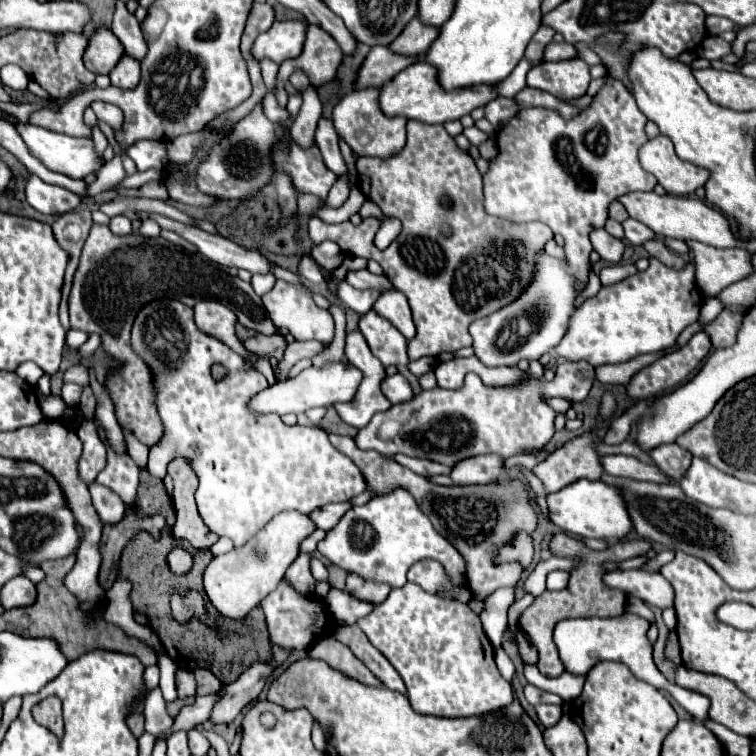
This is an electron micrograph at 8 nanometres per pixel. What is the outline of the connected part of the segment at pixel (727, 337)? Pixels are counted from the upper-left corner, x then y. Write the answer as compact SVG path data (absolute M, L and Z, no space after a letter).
M724 308L720 316L706 326L706 332L712 338L714 348L724 348L728 344L734 344L734 336L738 332L740 320L742 320L742 314L732 314L730 310Z

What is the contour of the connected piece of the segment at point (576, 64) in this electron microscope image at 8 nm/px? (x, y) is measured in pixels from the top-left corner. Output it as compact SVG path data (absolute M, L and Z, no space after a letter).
M582 58L542 62L528 72L528 86L546 90L558 100L574 100L586 94L590 84L588 64Z

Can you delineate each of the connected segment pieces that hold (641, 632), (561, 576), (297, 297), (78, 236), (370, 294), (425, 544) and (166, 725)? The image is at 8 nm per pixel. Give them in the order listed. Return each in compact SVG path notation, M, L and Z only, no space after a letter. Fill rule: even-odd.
M629 612L613 618L574 618L574 620L562 620L562 622L558 622L558 626L554 630L554 642L558 646L560 658L562 658L562 662L564 662L568 672L572 672L572 674L586 674L598 662L604 662L604 660L622 662L622 664L626 664L630 668L630 672L636 678L656 686L658 690L670 692L674 696L674 700L684 710L688 710L694 718L706 722L708 720L710 700L706 700L706 696L702 696L698 692L690 692L690 690L680 688L676 684L670 684L658 672L658 668L654 666L654 662L652 662L652 642L646 636L650 624L646 623L645 619Z
M554 570L548 574L548 580L546 580L546 588L548 590L564 590L566 584L570 580L570 572L564 572L564 570Z
M276 280L274 288L262 296L262 304L274 324L286 324L286 328L296 336L296 340L320 340L331 342L334 337L335 324L328 310L316 306L312 290L304 284L290 284L286 280Z
M90 210L80 212L66 212L58 216L58 220L52 224L54 238L60 242L60 246L70 254L70 262L65 270L62 298L59 305L59 314L69 315L68 299L71 292L74 275L78 268L78 260L84 243L92 228L92 214Z
M341 281L336 282L336 288L340 302L358 314L366 314L368 310L372 310L374 302L380 296L376 290L351 290L351 287L341 287Z
M396 488L386 496L348 510L318 544L318 550L342 570L362 576L370 582L390 584L390 588L400 588L406 584L406 572L414 562L432 558L444 566L452 586L470 590L466 578L466 560L462 560L460 552L434 530L430 518L422 514L418 502L410 496L410 492L404 492L404 488Z
M154 688L148 692L148 696L144 700L144 716L146 716L146 732L148 734L160 736L172 728L174 720L166 712L166 702L162 698L160 688Z

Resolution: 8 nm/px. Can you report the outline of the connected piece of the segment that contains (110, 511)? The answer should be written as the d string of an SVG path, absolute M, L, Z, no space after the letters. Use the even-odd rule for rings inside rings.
M90 482L88 490L92 494L94 508L102 516L104 524L116 524L116 522L122 520L126 504L120 500L120 496L116 492L112 492L110 488L106 488L106 486L98 484L98 482Z

